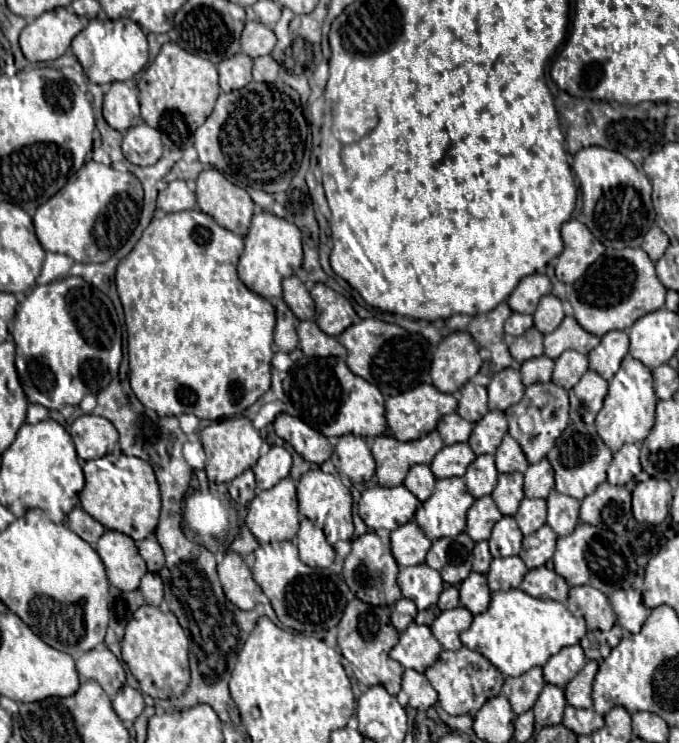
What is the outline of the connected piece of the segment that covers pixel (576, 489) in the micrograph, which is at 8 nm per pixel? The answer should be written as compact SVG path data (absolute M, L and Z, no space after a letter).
M569 423L561 437L555 441L555 447L547 453L547 459L553 467L555 489L575 499L583 499L597 489L607 479L607 467L611 463L611 449L595 433L581 433L575 423Z

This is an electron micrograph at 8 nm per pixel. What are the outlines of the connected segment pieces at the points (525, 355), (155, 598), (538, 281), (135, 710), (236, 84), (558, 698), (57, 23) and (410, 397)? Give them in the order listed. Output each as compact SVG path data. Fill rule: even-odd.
M533 327L527 333L523 333L521 337L517 337L511 343L509 351L511 351L513 359L519 363L533 359L533 357L541 357L543 355L543 335Z
M147 573L141 579L141 593L149 605L161 605L163 603L163 581L157 573Z
M529 275L519 281L515 291L509 295L509 307L515 313L533 313L543 295L551 293L551 281L547 275Z
M123 685L113 699L113 709L119 715L119 719L135 721L145 709L145 701L143 701L143 697L137 689L133 689L129 685Z
M237 53L225 61L221 61L217 65L219 69L219 85L225 93L235 91L245 87L247 83L251 83L251 67L253 67L253 59L245 57L245 53Z
M545 685L533 711L535 711L535 723L537 727L547 727L547 725L557 725L563 719L563 709L567 701L563 695L563 689L557 685Z
M57 7L53 11L47 11L43 13L41 17L37 17L35 21L31 21L23 31L21 31L21 37L19 37L19 45L21 45L21 51L23 55L27 57L27 61L53 61L57 57L61 57L73 37L85 27L85 19L77 17L71 9L65 9L65 7Z
M423 383L417 389L405 391L405 393L395 395L395 397L389 397L387 403L385 403L385 411L387 411L385 417L387 417L389 431L397 441L413 441L413 439L419 439L419 437L427 435L429 431L433 431L437 421L443 415L453 413L455 409L457 409L457 399L453 395L443 393L443 391L435 389L433 385Z

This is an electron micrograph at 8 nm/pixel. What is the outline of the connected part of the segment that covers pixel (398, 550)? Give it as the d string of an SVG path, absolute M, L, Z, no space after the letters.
M409 521L391 533L391 551L401 567L419 565L421 561L425 561L429 547L431 541L417 527L415 521Z

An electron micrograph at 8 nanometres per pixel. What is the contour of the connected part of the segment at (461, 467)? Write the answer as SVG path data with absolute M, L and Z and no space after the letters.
M455 443L449 447L443 447L433 463L431 463L431 471L437 479L443 477L463 477L467 467L475 461L475 453L469 449L467 443Z

